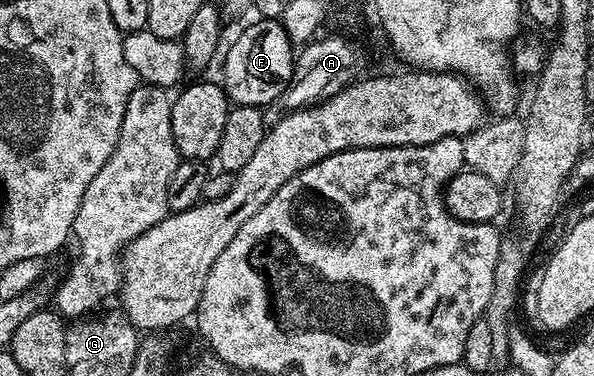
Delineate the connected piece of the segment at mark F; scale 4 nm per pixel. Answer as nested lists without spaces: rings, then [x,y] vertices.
[[[258,19],[256,21],[256,23],[248,26],[229,47],[222,65],[220,81],[233,104],[265,108],[270,103],[275,104],[290,84],[296,53],[292,41],[286,35],[284,26],[279,20]]]

